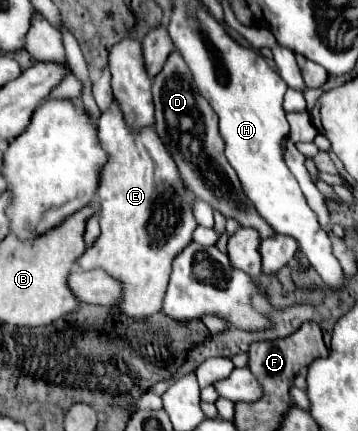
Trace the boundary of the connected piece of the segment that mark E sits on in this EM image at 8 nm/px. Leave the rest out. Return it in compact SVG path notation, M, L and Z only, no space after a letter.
M116 103L106 113L102 113L98 121L98 141L100 147L108 153L108 161L98 169L98 189L96 189L96 195L100 199L102 233L94 241L94 245L84 251L80 261L76 261L76 267L82 271L102 269L112 279L120 281L122 297L118 303L114 303L114 309L118 309L128 319L144 321L160 309L160 303L164 303L164 289L168 287L174 255L178 255L192 241L196 219L192 215L190 203L194 201L194 195L190 195L184 189L176 171L176 163L162 145L160 137L152 129L142 129L140 133L132 133L130 129L126 129L124 117Z

